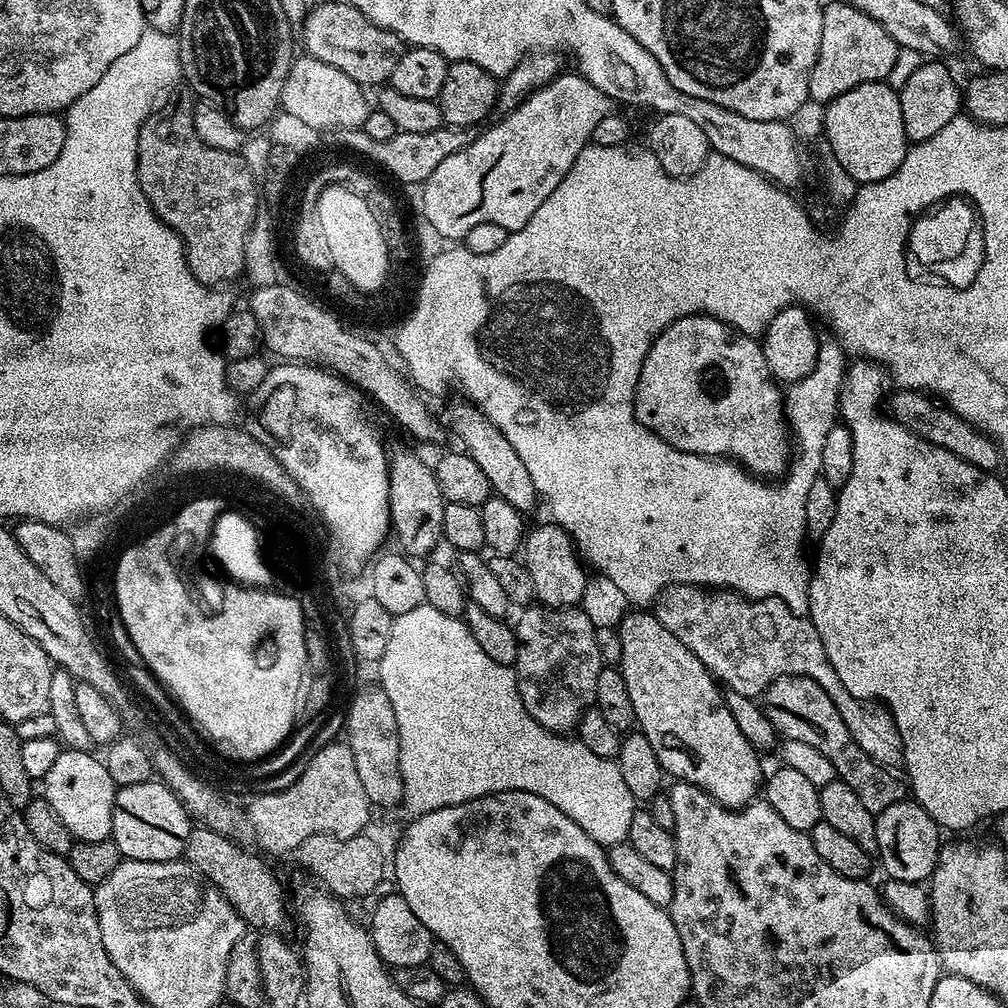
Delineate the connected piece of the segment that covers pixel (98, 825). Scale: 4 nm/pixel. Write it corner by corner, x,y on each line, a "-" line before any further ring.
73,748
62,750
54,766
50,766
50,774
42,781
43,799
54,806
54,814
62,818
62,826
70,830
76,840
86,842
102,842
112,835
112,811
116,797
116,783
110,778
110,770
106,770
103,759
92,752
79,752

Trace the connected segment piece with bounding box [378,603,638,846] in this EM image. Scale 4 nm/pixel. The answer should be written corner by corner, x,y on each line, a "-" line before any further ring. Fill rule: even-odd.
425,603
408,611
407,614
395,617
390,630
390,642
386,645
386,654
382,654
382,658
378,662
379,668
379,687
390,698
390,706
394,706
394,718
398,718
400,774
404,783
402,804
403,807
406,806
412,811
413,817
426,814
430,810
442,810
451,804
470,802
474,798
482,798
492,792
529,792
538,794
538,798
546,798
546,802
558,806
558,810
562,810
562,814
574,818
574,822
578,822
578,826
582,826
582,830
586,830
586,834
590,834
590,838
594,838
594,842
611,846
627,841
630,818
634,818
634,814
638,810
638,802
630,794
630,790
622,778
622,770
616,765
615,759
598,758
598,754
594,754
591,750
586,750
586,746
582,746
579,738
569,738
559,732
551,732
546,730
546,726
534,722
534,718
530,718
526,706
522,706
522,698
518,694
516,685
515,667
492,661
482,651
482,646
478,646
478,642
474,642
474,634
470,634
467,624
461,617
442,614
442,610
434,610

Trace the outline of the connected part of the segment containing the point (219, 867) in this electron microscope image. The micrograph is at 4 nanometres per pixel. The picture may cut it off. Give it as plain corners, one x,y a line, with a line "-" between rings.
193,827
186,849
187,863
227,898
245,925
256,930
280,930
288,908
284,905
284,888
279,878
259,860
261,857
255,851
243,852
234,841
213,828

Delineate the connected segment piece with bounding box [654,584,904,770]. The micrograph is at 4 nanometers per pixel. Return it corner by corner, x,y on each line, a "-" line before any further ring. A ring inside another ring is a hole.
669,584
654,601
654,615
727,691
760,698
777,676
810,678
830,694
830,702
838,706
846,730
850,730
864,753
889,770
903,765
902,742
892,716
883,707
869,706
854,698
842,686
842,678
834,674
834,666
826,658
822,638
818,638
811,619
794,614
786,602
776,596
750,600
731,590
709,591
694,584

